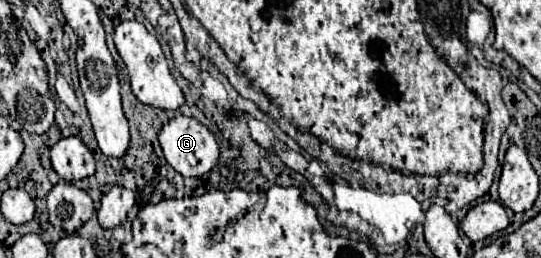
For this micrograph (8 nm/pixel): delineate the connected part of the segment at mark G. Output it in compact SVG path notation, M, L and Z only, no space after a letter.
M176 115L174 119L170 119L162 131L160 131L160 145L164 149L164 157L166 161L182 175L182 177L200 177L206 175L216 163L218 163L218 153L220 147L214 139L214 135L194 117L184 117L184 115Z

